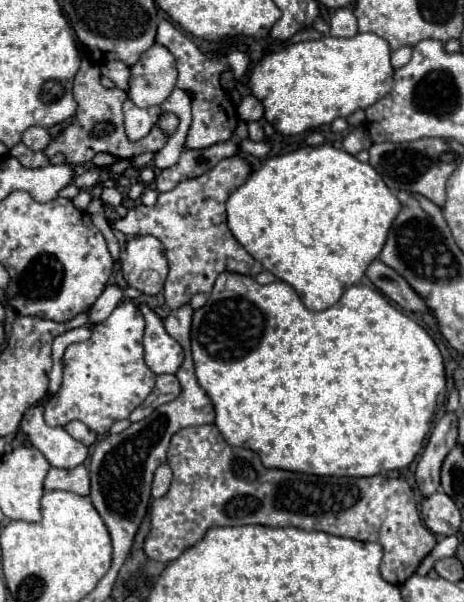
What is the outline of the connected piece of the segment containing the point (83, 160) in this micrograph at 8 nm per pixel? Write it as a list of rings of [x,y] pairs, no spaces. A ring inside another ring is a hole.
[[[89,60],[81,62],[81,68],[75,76],[75,84],[73,84],[73,96],[77,102],[77,112],[73,122],[59,132],[57,138],[53,138],[49,142],[49,146],[45,148],[45,156],[51,158],[57,152],[61,152],[67,160],[67,164],[77,166],[77,164],[89,164],[91,158],[99,152],[109,152],[115,158],[135,158],[139,154],[145,152],[159,152],[165,146],[165,132],[155,126],[143,140],[139,142],[129,142],[125,138],[125,130],[123,130],[123,112],[121,106],[125,102],[125,90],[121,88],[105,88],[101,84],[101,74],[99,74],[99,66],[91,64]]]

